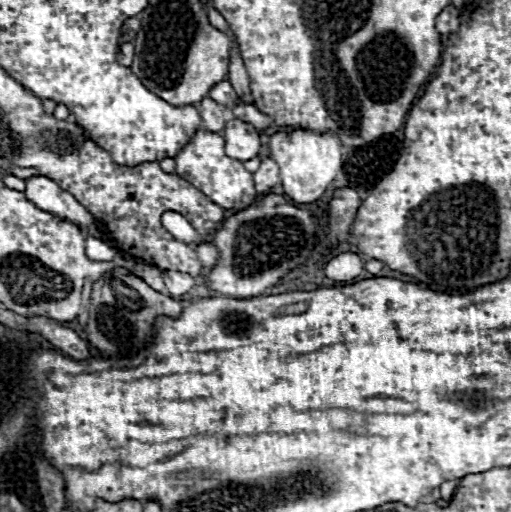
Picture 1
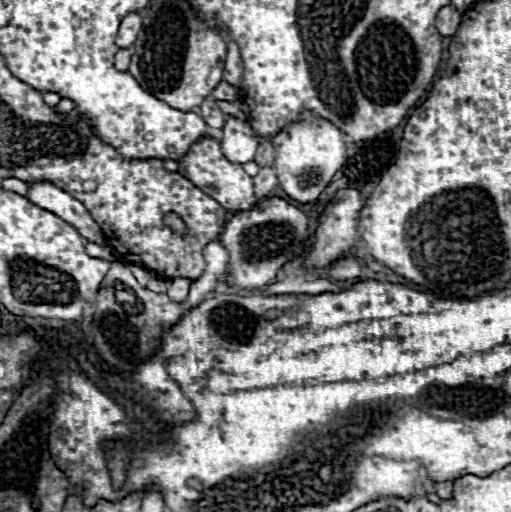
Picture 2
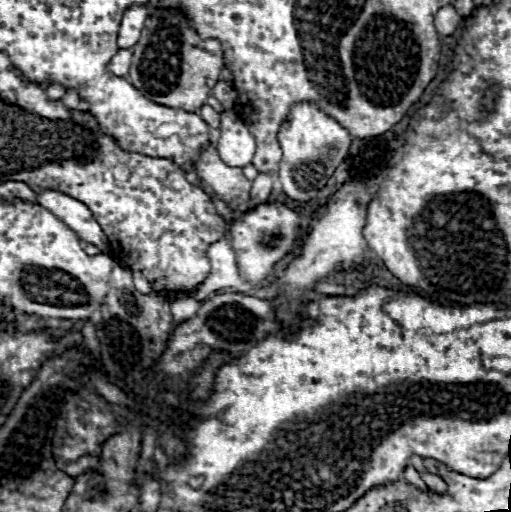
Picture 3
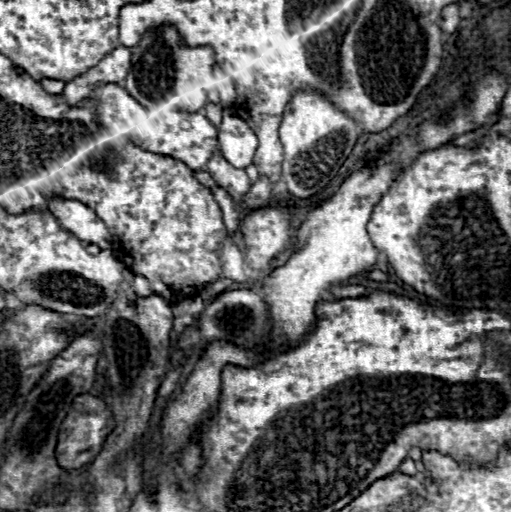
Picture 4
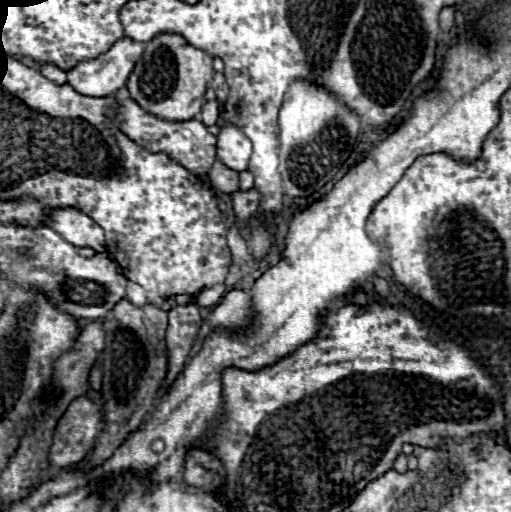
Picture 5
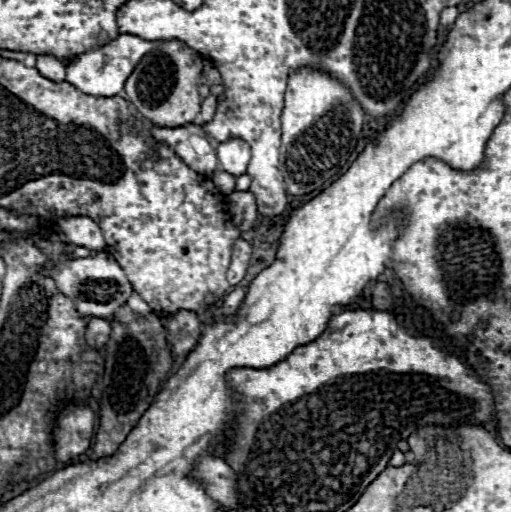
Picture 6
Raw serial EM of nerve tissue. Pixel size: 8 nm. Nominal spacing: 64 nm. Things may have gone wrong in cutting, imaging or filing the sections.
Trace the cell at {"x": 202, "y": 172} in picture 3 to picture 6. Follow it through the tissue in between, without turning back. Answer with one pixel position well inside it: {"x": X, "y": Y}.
{"x": 226, "y": 183}

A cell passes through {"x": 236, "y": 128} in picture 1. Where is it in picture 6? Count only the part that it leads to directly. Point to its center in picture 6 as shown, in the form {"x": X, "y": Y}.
{"x": 235, "y": 154}

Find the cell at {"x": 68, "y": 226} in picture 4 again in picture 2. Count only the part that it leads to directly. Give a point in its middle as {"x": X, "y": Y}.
{"x": 47, "y": 196}

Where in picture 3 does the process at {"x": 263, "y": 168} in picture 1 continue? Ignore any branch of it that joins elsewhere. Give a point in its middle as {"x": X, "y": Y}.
{"x": 262, "y": 187}

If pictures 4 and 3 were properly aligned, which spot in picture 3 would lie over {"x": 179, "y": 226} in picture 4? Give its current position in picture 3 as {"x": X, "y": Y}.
{"x": 175, "y": 228}

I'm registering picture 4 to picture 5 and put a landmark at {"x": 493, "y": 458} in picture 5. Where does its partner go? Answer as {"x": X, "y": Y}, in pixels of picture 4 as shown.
{"x": 497, "y": 456}

